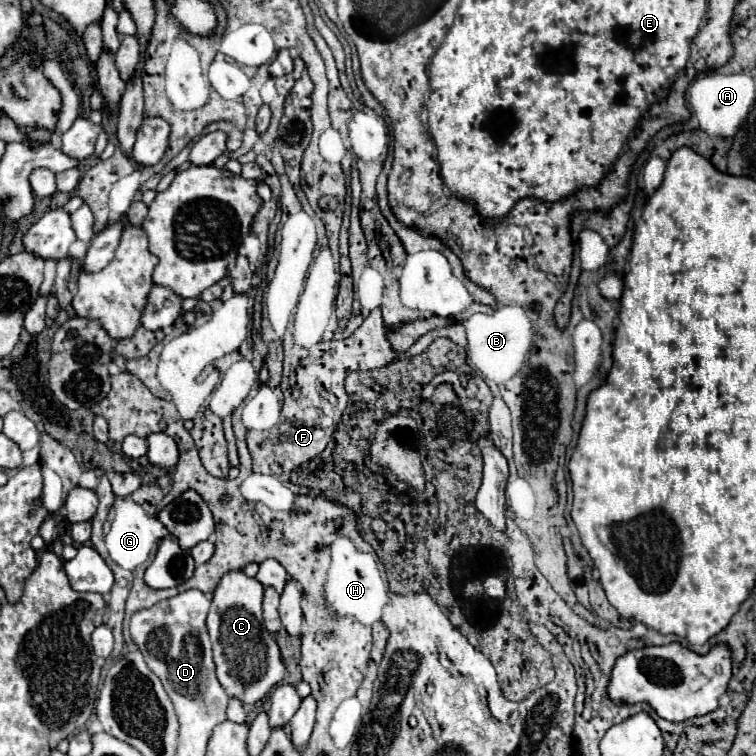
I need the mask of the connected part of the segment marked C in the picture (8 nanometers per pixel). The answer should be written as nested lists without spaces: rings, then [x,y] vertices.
[[[227,572],[213,592],[211,610],[207,616],[207,628],[213,642],[213,660],[217,666],[217,680],[225,688],[229,698],[241,704],[255,704],[263,700],[273,686],[285,676],[285,664],[281,660],[279,646],[271,632],[263,626],[263,584],[257,578],[239,572]]]

